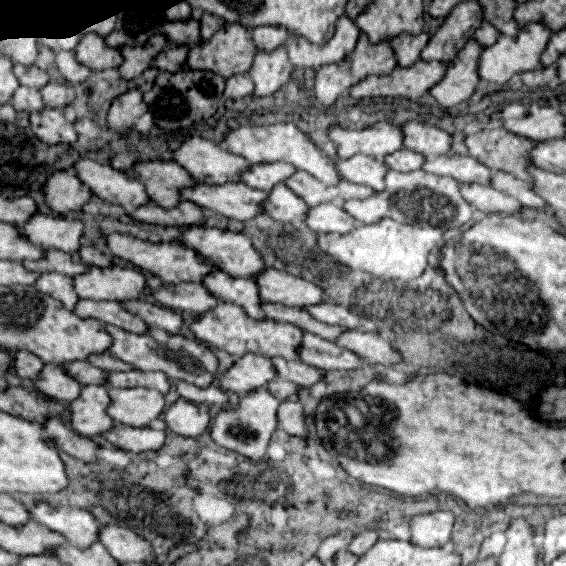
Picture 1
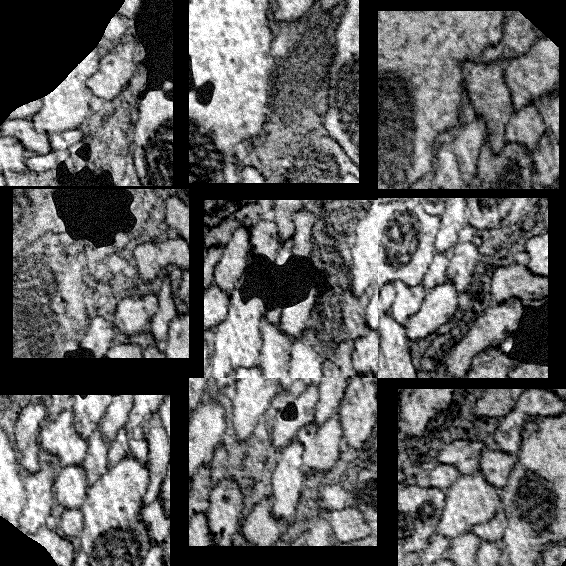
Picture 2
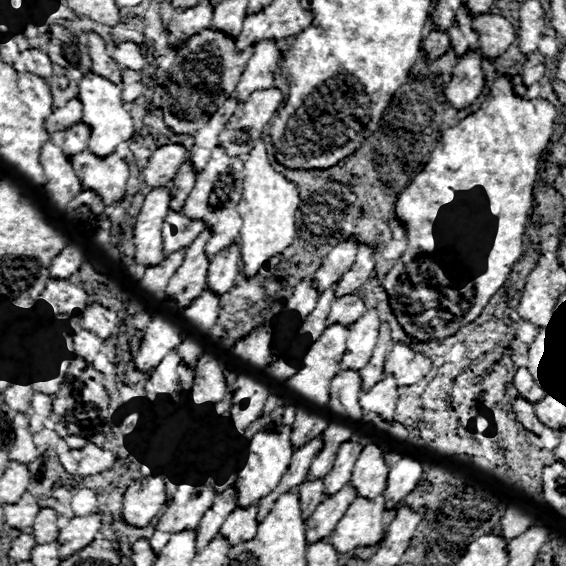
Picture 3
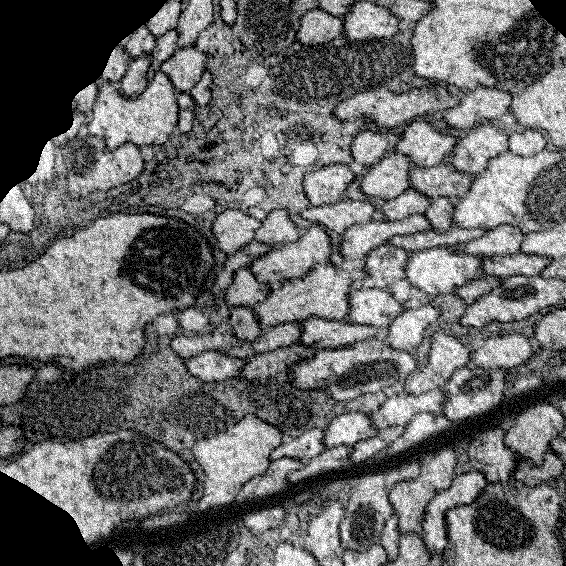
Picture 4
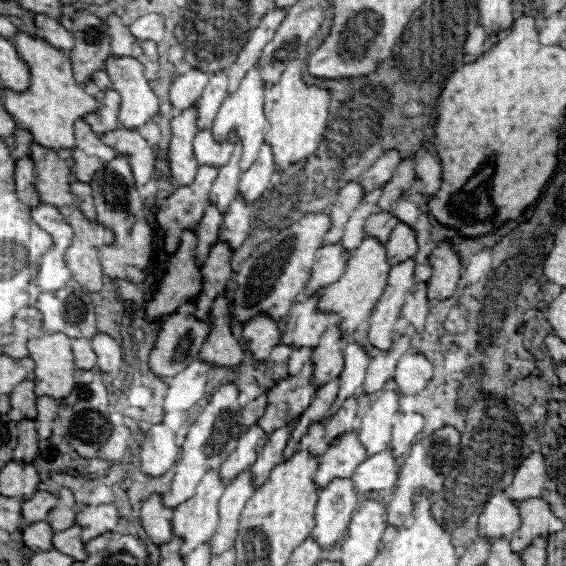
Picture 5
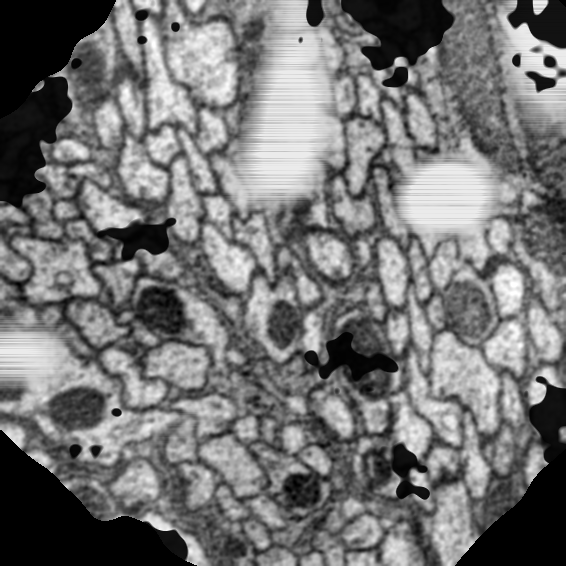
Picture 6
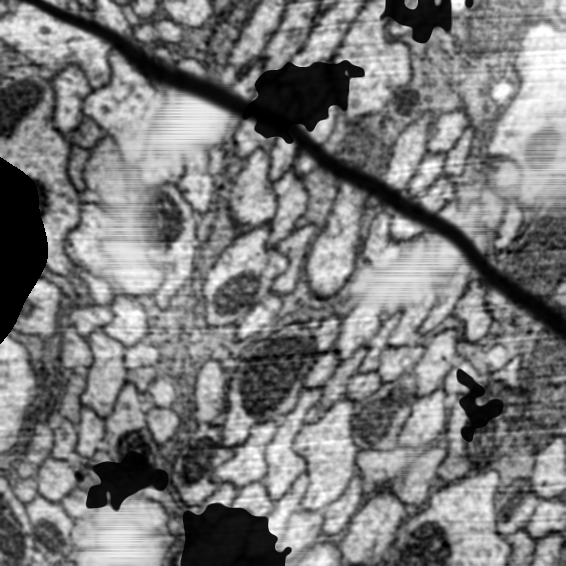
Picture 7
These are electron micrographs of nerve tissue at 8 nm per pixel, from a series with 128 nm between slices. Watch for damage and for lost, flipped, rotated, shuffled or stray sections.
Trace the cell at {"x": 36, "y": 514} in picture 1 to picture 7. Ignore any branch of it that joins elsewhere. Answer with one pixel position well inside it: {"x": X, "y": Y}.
{"x": 550, "y": 477}

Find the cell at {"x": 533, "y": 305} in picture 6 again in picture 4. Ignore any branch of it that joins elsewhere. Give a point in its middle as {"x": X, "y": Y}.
{"x": 476, "y": 105}

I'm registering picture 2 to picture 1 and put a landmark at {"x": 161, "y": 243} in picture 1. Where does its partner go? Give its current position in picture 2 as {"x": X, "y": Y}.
{"x": 261, "y": 431}

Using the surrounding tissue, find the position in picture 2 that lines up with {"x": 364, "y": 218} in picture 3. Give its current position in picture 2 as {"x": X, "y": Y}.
{"x": 281, "y": 136}

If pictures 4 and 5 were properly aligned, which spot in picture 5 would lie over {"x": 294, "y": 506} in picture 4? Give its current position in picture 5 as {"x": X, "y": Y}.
{"x": 168, "y": 131}

